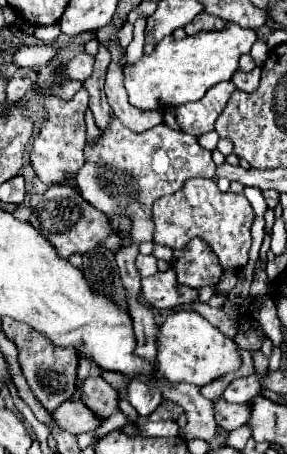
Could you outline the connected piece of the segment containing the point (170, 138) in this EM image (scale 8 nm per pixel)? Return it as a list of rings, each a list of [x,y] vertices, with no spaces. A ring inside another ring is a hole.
[[[118,119],[110,123],[110,129],[106,129],[106,135],[102,135],[96,143],[86,145],[84,149],[84,165],[76,175],[76,189],[82,193],[82,199],[100,209],[102,213],[108,215],[108,221],[114,223],[114,217],[126,215],[130,217],[130,231],[128,231],[128,241],[142,243],[142,241],[152,241],[154,233],[154,221],[152,221],[152,203],[164,195],[172,195],[178,189],[182,189],[186,179],[192,177],[204,177],[204,179],[214,179],[216,177],[216,163],[212,161],[212,153],[204,147],[198,145],[198,139],[194,135],[174,131],[166,125],[156,125],[144,133],[134,133],[126,129]],[[108,167],[114,167],[114,177],[108,177]]]

